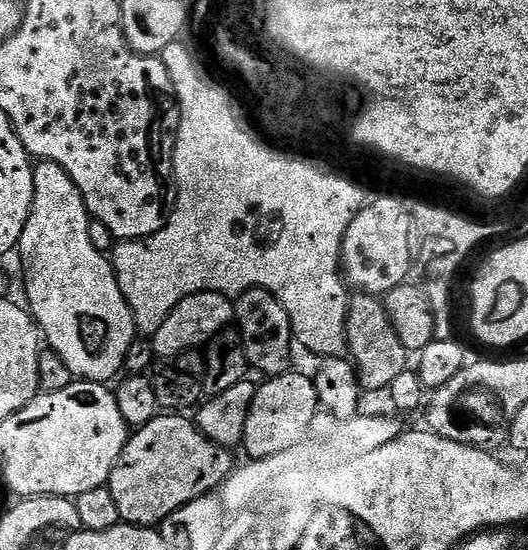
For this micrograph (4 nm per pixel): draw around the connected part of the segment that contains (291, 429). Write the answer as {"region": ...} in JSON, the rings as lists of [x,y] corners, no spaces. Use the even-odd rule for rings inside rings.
{"region":[[[291,369],[285,375],[268,378],[263,381],[263,384],[260,382],[253,397],[253,405],[249,409],[249,417],[245,421],[245,433],[241,444],[242,450],[247,450],[246,454],[250,458],[260,459],[261,457],[270,457],[273,453],[281,453],[284,449],[297,445],[297,441],[307,438],[313,413],[317,413],[319,410],[321,408],[314,379],[299,376]]]}

